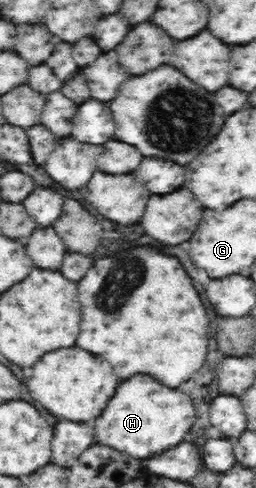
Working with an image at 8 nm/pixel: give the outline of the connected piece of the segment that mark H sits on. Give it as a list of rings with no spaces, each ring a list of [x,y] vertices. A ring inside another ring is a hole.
[[[136,375],[120,383],[120,389],[116,389],[116,395],[96,419],[96,441],[132,457],[146,459],[172,445],[178,445],[192,427],[194,419],[196,415],[192,399],[184,391],[164,387],[152,377]]]

